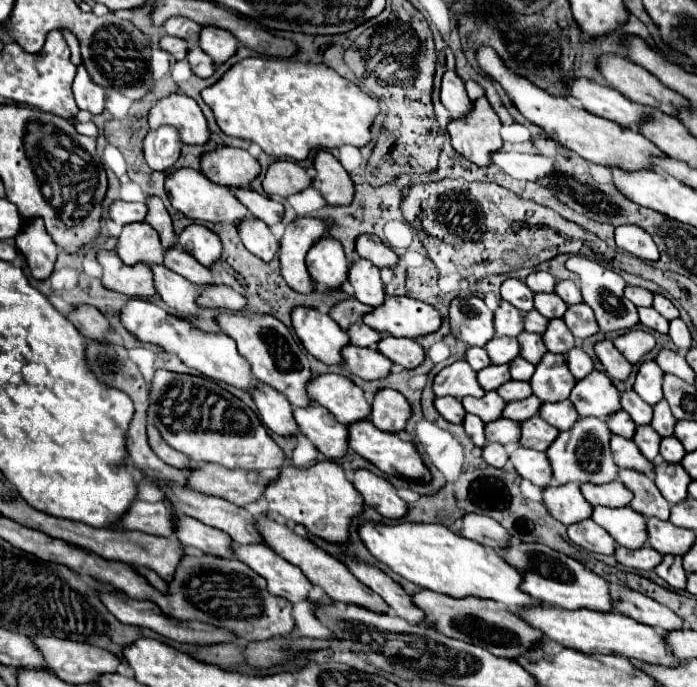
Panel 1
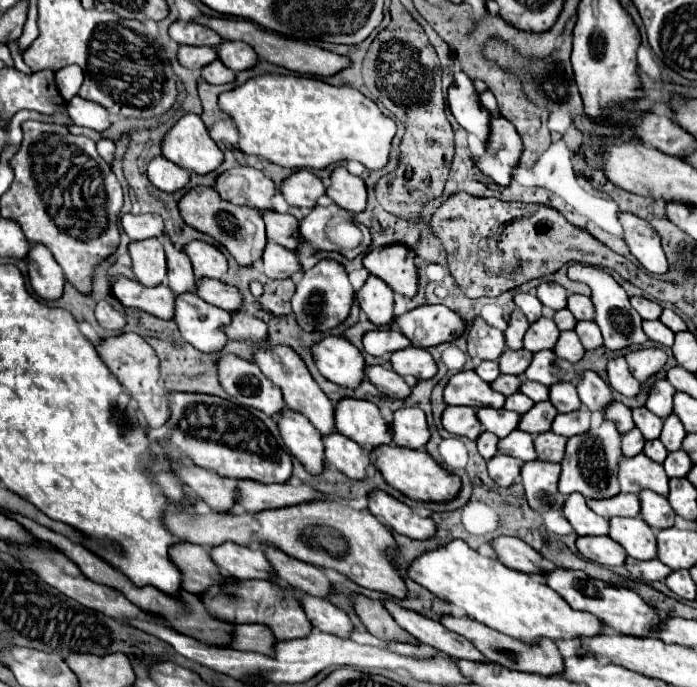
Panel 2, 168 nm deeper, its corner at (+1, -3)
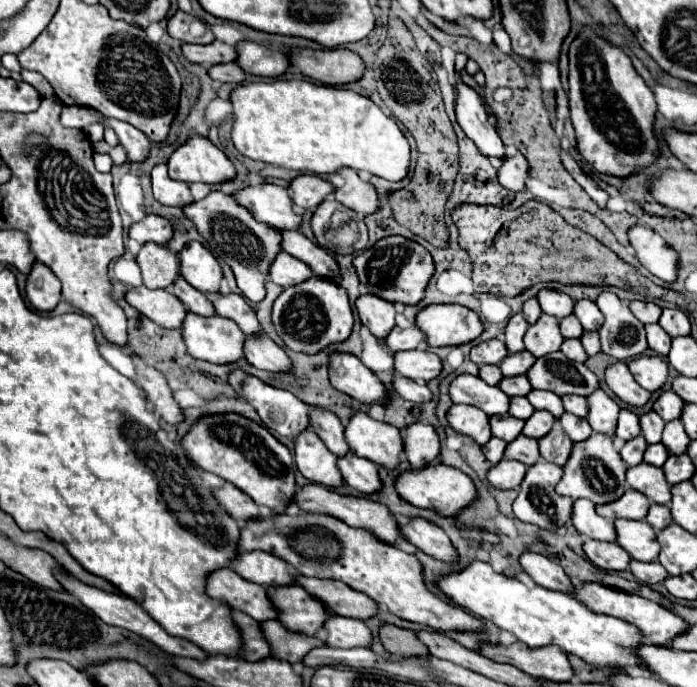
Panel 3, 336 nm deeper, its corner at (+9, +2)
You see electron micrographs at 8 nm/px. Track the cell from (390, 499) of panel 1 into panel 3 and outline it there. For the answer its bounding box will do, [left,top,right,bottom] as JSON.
[401,517,459,565]

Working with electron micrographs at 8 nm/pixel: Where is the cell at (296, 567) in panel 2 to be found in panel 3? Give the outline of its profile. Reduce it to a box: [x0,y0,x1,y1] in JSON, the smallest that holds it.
[297,575,377,621]

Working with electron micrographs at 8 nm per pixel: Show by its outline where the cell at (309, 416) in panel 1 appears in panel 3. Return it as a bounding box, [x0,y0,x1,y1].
[337,453,383,495]

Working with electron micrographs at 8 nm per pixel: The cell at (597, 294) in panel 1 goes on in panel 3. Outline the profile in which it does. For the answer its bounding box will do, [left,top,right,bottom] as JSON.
[595,291,647,361]

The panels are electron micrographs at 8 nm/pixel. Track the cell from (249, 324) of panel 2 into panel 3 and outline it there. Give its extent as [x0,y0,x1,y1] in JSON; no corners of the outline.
[245,333,293,373]

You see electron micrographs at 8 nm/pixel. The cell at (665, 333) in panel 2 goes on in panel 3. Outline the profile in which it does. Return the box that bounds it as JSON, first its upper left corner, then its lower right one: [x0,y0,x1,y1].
[645,323,671,357]

